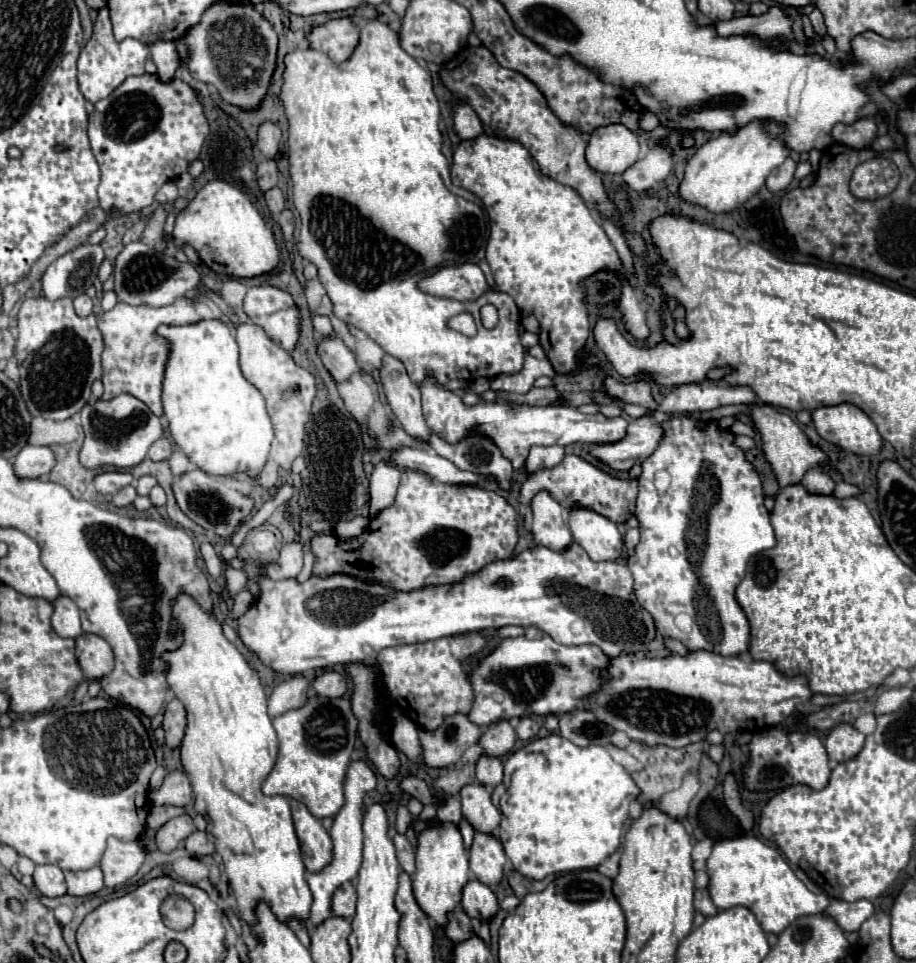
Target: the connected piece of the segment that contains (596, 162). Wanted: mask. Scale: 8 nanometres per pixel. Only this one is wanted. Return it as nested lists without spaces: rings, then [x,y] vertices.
[[[622,124],[600,126],[590,134],[586,160],[602,174],[624,174],[638,160],[638,136]]]

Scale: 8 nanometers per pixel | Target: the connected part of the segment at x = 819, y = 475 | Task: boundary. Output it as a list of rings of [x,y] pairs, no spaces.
[[[812,468],[812,472],[806,472],[804,478],[802,478],[802,486],[808,490],[808,492],[816,492],[816,494],[832,494],[834,488],[836,488],[836,482],[834,478],[820,470],[820,468]]]

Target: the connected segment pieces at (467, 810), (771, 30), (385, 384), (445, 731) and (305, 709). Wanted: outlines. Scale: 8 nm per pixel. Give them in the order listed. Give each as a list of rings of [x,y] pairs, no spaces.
[[[466,784],[460,790],[462,814],[480,832],[494,832],[500,824],[500,810],[490,802],[490,792],[484,784]]]
[[[774,6],[762,16],[742,16],[732,18],[728,22],[712,22],[716,26],[716,34],[722,38],[740,36],[740,34],[756,34],[760,40],[768,40],[778,34],[792,34],[792,22],[784,16],[784,10]]]
[[[394,356],[382,358],[380,382],[386,394],[386,400],[394,412],[394,418],[402,428],[414,438],[430,438],[428,426],[422,416],[422,398],[420,388],[408,378],[404,364]]]
[[[454,714],[446,718],[436,730],[424,730],[418,726],[422,758],[426,766],[444,768],[456,764],[468,746],[478,742],[480,728],[468,720],[464,714]]]
[[[314,696],[310,698],[304,706],[296,710],[288,710],[272,720],[276,732],[278,732],[278,760],[268,774],[268,778],[262,784],[262,792],[266,796],[290,796],[294,800],[300,800],[306,804],[306,808],[316,816],[316,818],[334,818],[338,810],[344,804],[344,792],[342,792],[342,782],[346,768],[350,764],[350,754],[354,750],[354,742],[358,736],[358,718],[352,714],[350,698],[324,698],[324,696]]]

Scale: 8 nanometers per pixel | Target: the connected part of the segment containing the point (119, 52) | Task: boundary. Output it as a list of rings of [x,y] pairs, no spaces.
[[[102,8],[98,12],[96,22],[94,22],[94,34],[88,40],[88,44],[82,48],[80,58],[78,58],[78,86],[80,86],[80,92],[84,94],[86,100],[96,104],[98,100],[112,94],[112,90],[116,90],[126,78],[144,74],[144,62],[146,62],[148,56],[150,56],[148,46],[138,42],[138,40],[132,40],[132,38],[128,38],[124,42],[114,40],[112,24],[110,24],[110,18],[108,18],[108,8]]]

